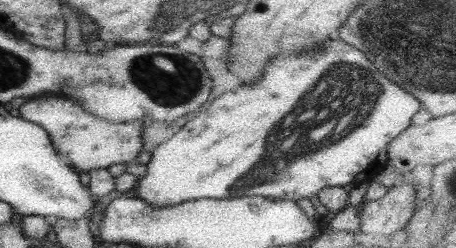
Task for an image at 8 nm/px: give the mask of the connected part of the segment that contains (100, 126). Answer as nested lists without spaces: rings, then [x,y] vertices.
[[[48,97],[48,101],[36,99],[24,103],[18,115],[24,121],[40,125],[44,133],[48,133],[55,149],[71,161],[70,167],[76,172],[88,173],[92,169],[106,169],[109,165],[134,162],[142,149],[140,120],[120,124],[109,124],[104,119],[96,121],[96,116],[84,112],[84,108],[78,108],[72,101],[68,101],[68,97]]]

